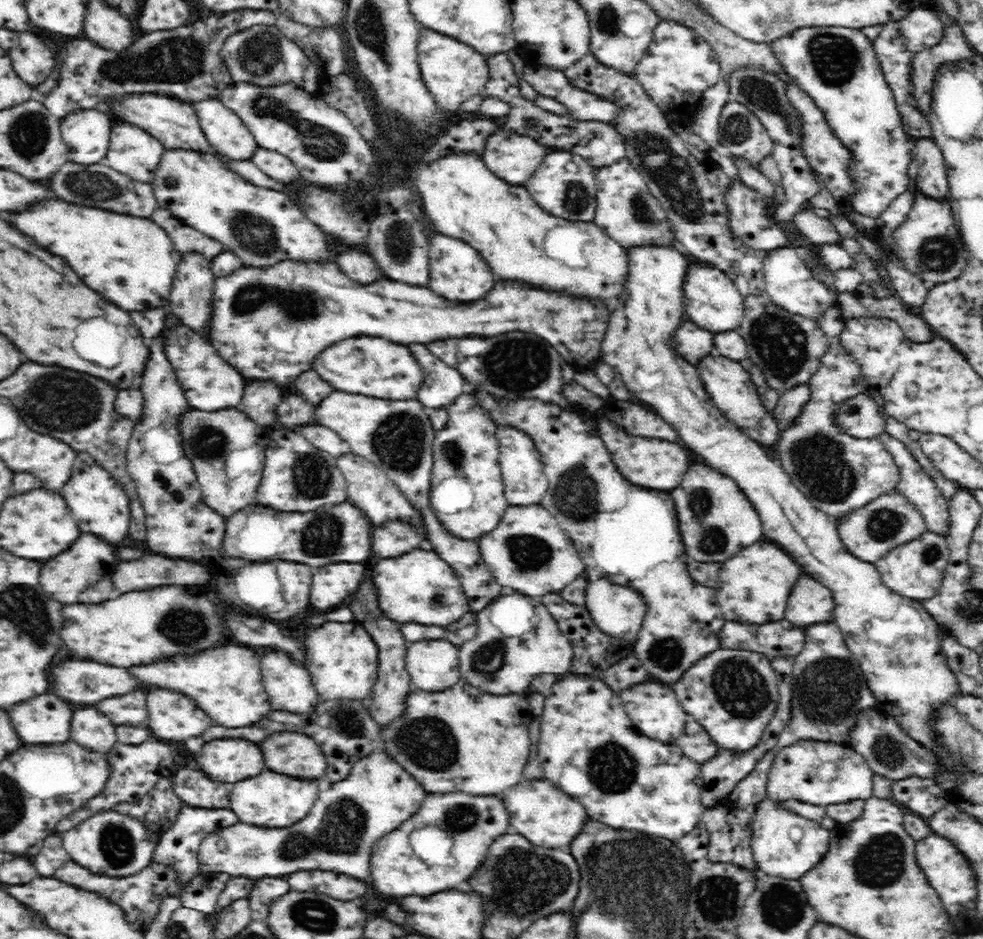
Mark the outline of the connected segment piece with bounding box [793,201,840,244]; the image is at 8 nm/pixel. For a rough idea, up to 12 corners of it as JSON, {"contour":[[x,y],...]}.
{"contour":[[816,208],[799,210],[793,220],[815,244],[836,243],[839,233]]}

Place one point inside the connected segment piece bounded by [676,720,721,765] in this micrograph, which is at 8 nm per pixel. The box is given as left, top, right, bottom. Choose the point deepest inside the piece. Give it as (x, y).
(696, 742)

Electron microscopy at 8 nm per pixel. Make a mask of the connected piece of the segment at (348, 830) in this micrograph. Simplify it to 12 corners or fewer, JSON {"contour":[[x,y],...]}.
{"contour":[[372,750],[304,822],[236,822],[199,847],[202,875],[336,870],[366,882],[374,844],[426,790]]}

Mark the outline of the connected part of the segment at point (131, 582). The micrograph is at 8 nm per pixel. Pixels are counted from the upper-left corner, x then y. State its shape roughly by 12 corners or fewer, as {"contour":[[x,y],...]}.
{"contour":[[156,554],[120,560],[116,591],[200,586],[212,574],[200,564]]}

